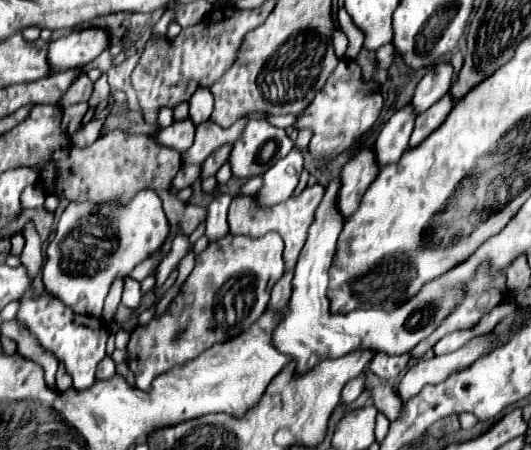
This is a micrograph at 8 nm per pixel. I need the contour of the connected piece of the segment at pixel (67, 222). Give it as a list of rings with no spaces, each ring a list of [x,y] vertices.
[[[139,190],[127,204],[111,202],[69,202],[59,218],[55,238],[49,242],[43,264],[47,290],[73,308],[77,314],[101,318],[103,300],[119,276],[127,276],[137,264],[157,252],[171,224],[155,190]]]

